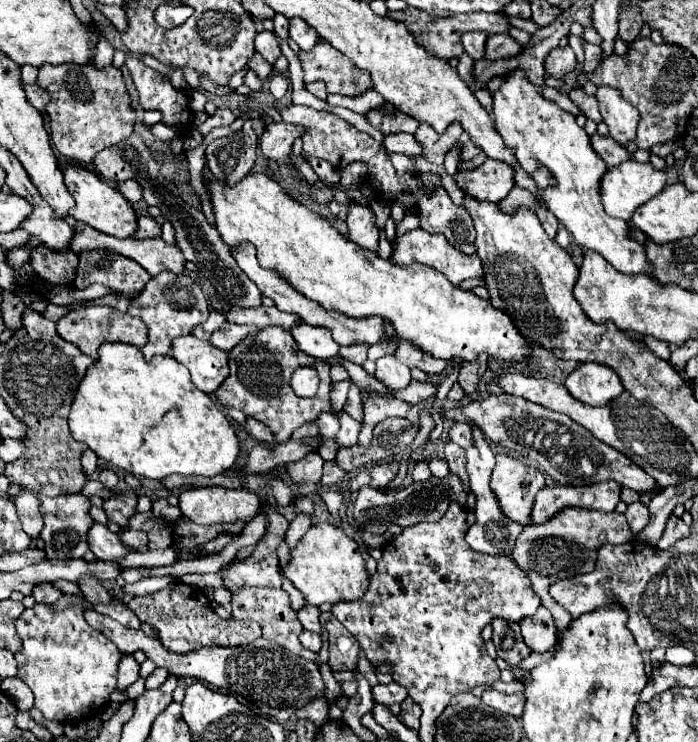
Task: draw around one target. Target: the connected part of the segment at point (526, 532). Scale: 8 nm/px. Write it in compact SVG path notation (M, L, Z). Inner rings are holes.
M567 508L561 510L559 514L555 514L555 518L547 520L545 524L529 524L523 528L523 532L517 538L517 544L513 548L511 558L515 560L517 566L521 566L533 584L533 590L539 594L541 604L545 608L551 610L559 632L565 630L569 626L569 622L573 620L571 614L567 614L561 606L557 606L547 588L553 582L565 580L565 578L573 578L577 574L587 574L595 568L595 560L597 560L597 550L605 544L623 544L633 540L631 528L627 526L627 518L625 514L617 514L617 512L599 512L599 510L583 510L583 508Z

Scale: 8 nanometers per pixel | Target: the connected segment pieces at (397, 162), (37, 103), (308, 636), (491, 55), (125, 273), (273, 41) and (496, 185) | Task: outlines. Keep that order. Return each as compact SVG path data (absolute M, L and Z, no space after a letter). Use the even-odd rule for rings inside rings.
M387 152L387 154L389 154L389 157L391 158L391 162L393 162L393 166L395 166L399 178L403 178L403 170L409 170L409 174L419 174L417 168L415 168L415 158L399 156L399 154L396 153Z
M23 84L23 90L25 90L27 100L31 102L31 106L35 106L37 110L43 112L45 106L47 106L47 102L49 102L47 90L43 90L43 88L39 88L39 86L27 86L27 84Z
M303 630L301 632L301 636L299 636L299 640L301 640L301 644L305 646L305 648L309 648L309 650L313 650L313 652L319 652L319 648L321 648L321 636L319 634L311 634L309 630Z
M489 34L487 38L487 50L485 60L499 60L499 58L511 58L521 52L519 42L515 42L509 34Z
M81 250L73 288L83 290L89 284L101 282L115 292L133 298L143 290L149 278L147 270L137 262L131 262L131 258L123 258L113 250Z
M259 32L257 38L255 38L255 48L257 52L269 62L269 64L275 64L275 60L281 56L281 46L279 46L279 40L273 32Z
M485 160L481 166L465 172L457 172L455 186L475 200L499 202L513 188L513 172L505 162Z

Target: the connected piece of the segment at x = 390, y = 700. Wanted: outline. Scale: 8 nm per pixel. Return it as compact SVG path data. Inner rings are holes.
M377 684L373 688L373 700L379 702L379 704L385 704L385 706L391 706L391 704L401 704L403 700L407 698L407 690L401 686L401 684Z

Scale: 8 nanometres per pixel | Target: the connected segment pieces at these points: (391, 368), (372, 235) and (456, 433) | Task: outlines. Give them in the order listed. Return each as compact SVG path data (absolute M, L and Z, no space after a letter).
M383 356L377 360L377 370L375 370L377 380L381 380L385 386L391 390L401 390L409 386L411 382L411 372L407 366L403 366L395 356Z
M351 204L347 214L347 226L349 226L349 240L367 248L377 250L379 242L379 230L375 226L375 214L369 206L363 204Z
M455 422L449 430L449 438L451 442L455 442L461 448L471 448L473 446L473 434L471 434L471 426L463 424L463 422Z

